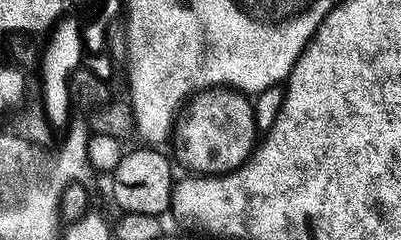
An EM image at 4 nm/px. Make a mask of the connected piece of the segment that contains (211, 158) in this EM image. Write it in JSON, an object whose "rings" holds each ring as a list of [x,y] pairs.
{"rings":[[[190,102],[184,115],[176,128],[175,139],[177,135],[177,143],[182,151],[181,159],[193,170],[190,172],[201,177],[232,175],[253,155],[259,132],[253,119],[252,102],[233,103],[233,107],[213,107],[213,111]]]}

